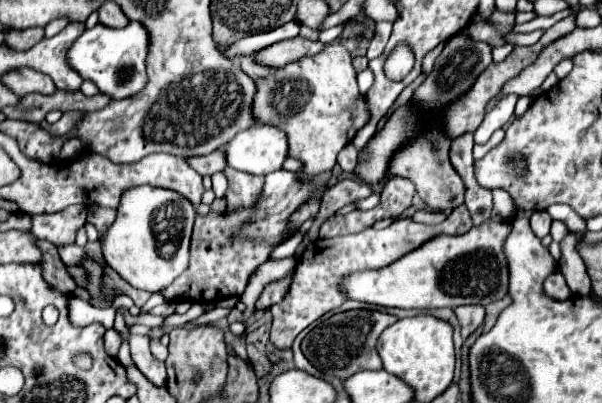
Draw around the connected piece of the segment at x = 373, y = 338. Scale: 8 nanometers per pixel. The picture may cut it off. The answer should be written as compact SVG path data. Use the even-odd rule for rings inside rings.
M352 309L344 313L336 313L328 317L326 321L318 323L302 341L302 353L308 357L308 361L318 367L328 377L348 379L348 375L354 375L358 371L374 371L382 369L382 359L376 351L376 343L380 333L396 323L398 317L382 311L372 309Z

